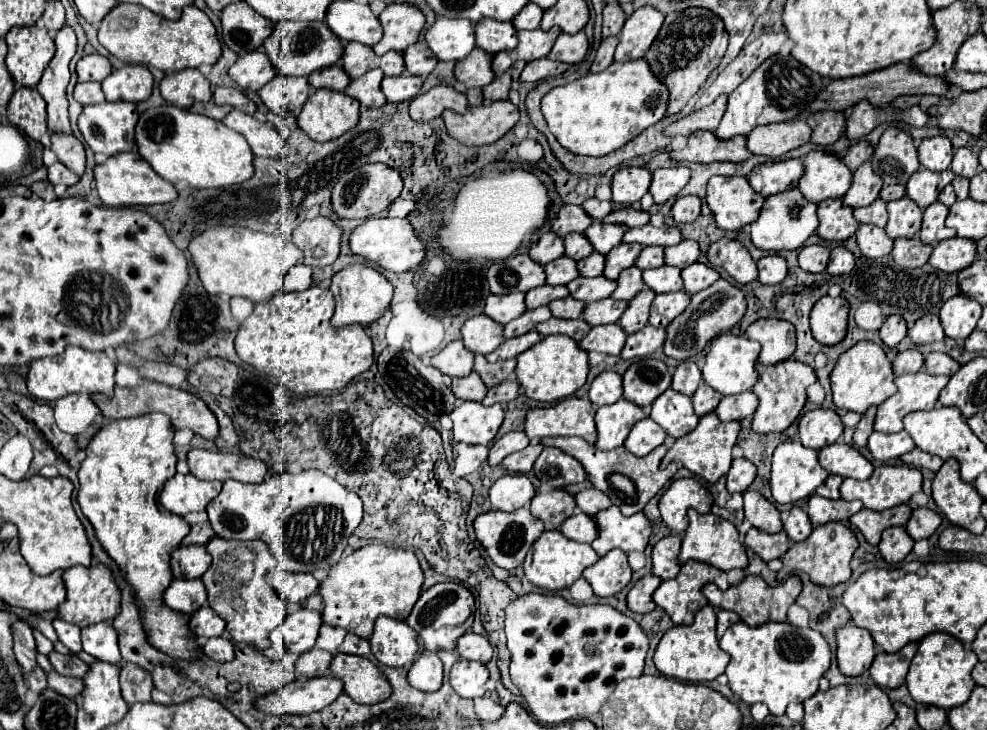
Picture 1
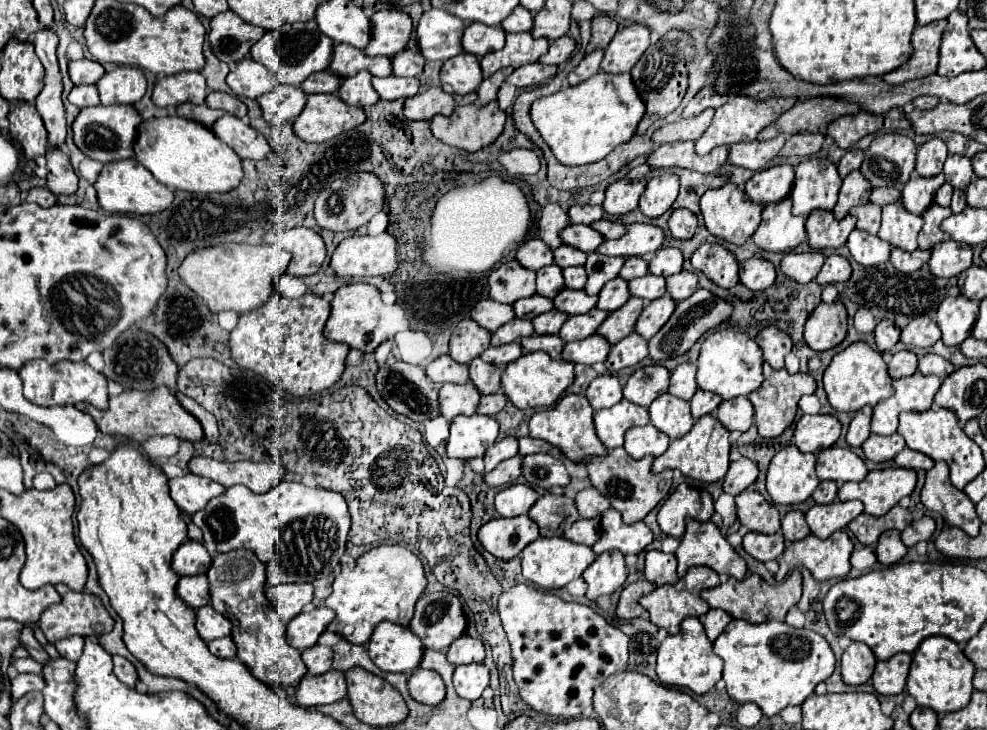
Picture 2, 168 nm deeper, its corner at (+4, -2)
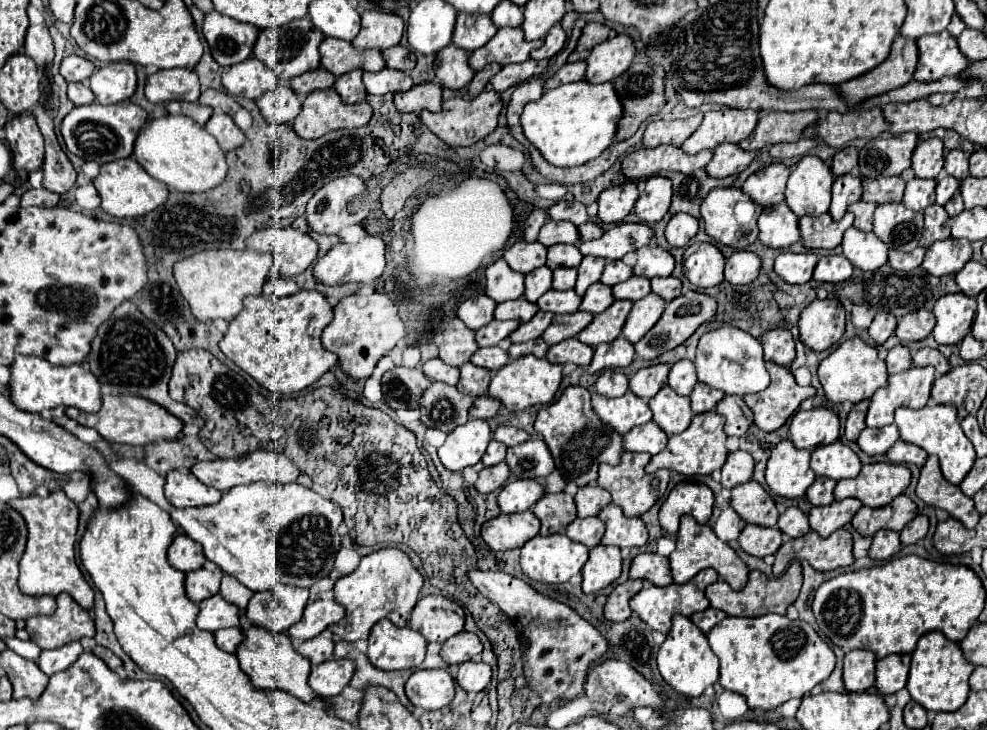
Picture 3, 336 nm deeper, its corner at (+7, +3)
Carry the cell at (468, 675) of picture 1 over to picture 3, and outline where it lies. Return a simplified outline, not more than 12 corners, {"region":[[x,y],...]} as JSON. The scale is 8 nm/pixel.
{"region":[[483,661],[459,665],[457,683],[467,693],[485,691],[491,667]]}

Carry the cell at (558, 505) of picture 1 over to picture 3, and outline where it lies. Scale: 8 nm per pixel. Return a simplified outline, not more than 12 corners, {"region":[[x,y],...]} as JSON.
{"region":[[547,493],[533,513],[541,535],[563,533],[577,517],[569,493]]}

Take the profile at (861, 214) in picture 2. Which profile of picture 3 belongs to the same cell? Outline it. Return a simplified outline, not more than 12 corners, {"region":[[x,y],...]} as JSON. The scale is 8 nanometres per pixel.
{"region":[[857,201],[847,211],[855,215],[855,227],[871,231],[877,205]]}

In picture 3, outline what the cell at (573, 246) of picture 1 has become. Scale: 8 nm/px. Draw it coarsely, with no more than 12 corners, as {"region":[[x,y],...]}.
{"region":[[551,245],[551,269],[577,267],[583,255],[577,245]]}

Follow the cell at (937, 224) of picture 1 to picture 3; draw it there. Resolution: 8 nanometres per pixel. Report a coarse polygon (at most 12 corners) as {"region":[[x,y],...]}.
{"region":[[941,205],[923,211],[921,247],[949,239],[949,219]]}

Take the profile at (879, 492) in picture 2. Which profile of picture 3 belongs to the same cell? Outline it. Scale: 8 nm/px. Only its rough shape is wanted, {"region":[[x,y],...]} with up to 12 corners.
{"region":[[895,463],[863,465],[841,479],[835,499],[855,497],[867,507],[889,505],[911,481]]}

